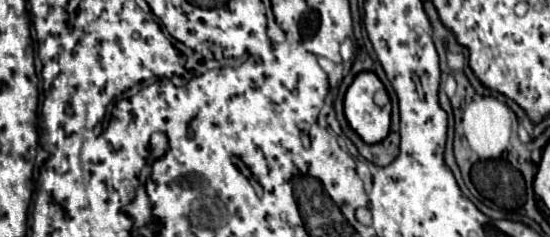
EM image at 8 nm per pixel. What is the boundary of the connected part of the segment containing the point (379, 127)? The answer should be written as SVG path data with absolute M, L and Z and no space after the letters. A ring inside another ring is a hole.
M360 72L344 98L344 112L350 126L368 144L384 140L390 130L390 104L378 106L374 102L374 94L380 88L382 82L374 72Z

